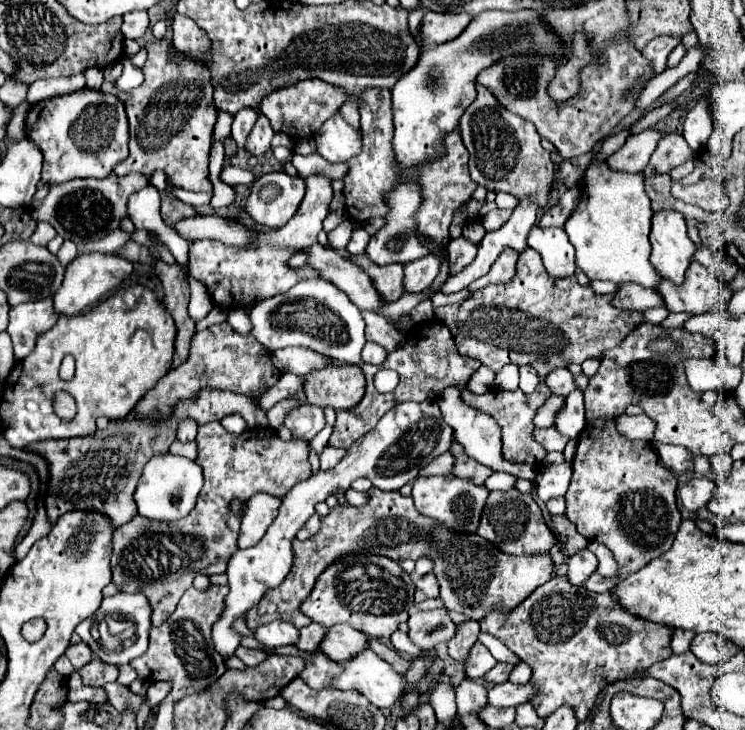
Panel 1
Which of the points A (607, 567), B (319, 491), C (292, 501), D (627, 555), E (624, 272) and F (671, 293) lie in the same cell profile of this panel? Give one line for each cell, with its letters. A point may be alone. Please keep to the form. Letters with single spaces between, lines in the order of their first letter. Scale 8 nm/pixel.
A
B C
D
E
F

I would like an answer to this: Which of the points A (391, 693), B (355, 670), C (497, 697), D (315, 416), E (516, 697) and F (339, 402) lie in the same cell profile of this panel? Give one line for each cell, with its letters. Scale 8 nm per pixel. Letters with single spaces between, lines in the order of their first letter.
A B
C E
D
F

